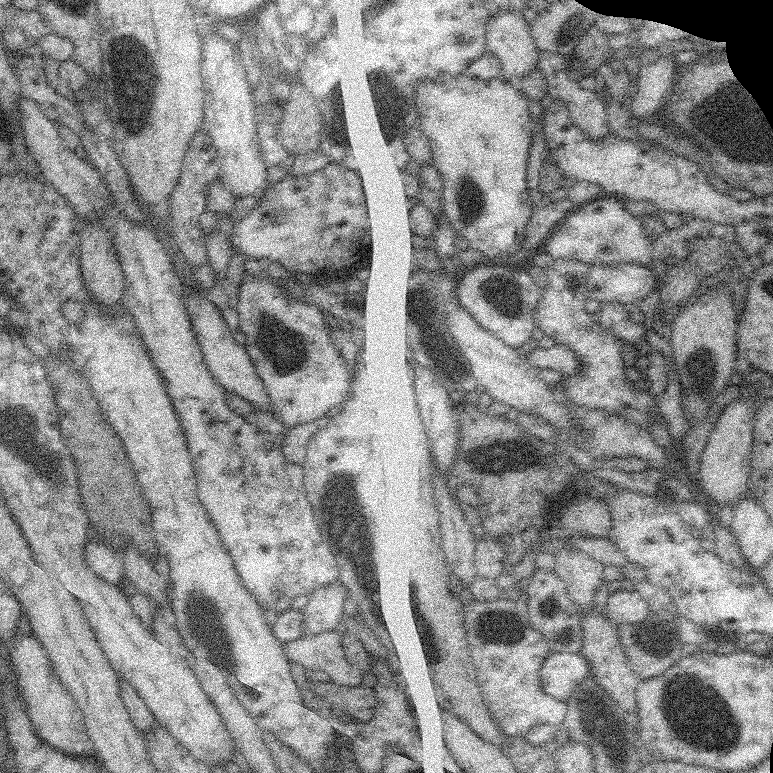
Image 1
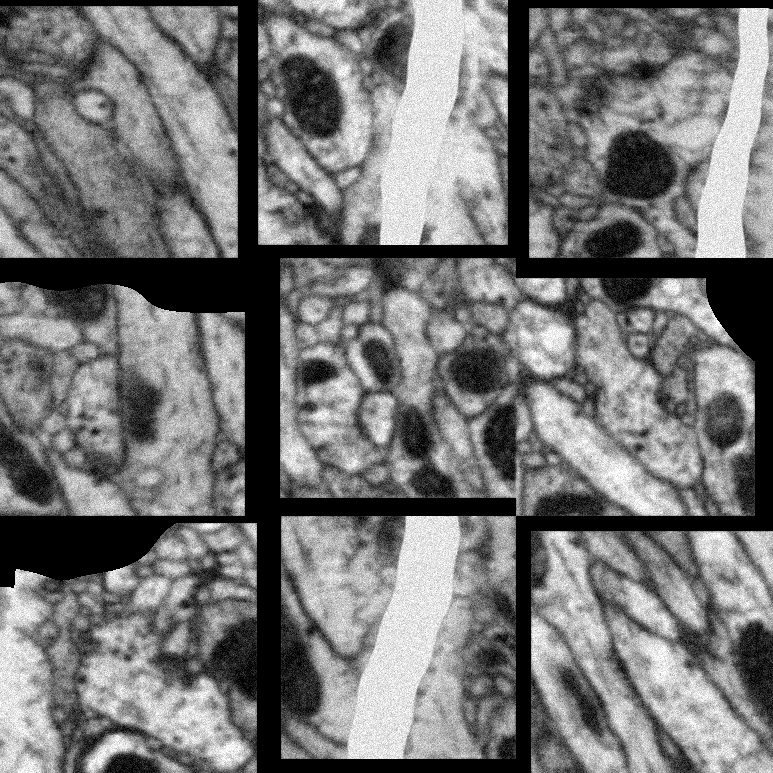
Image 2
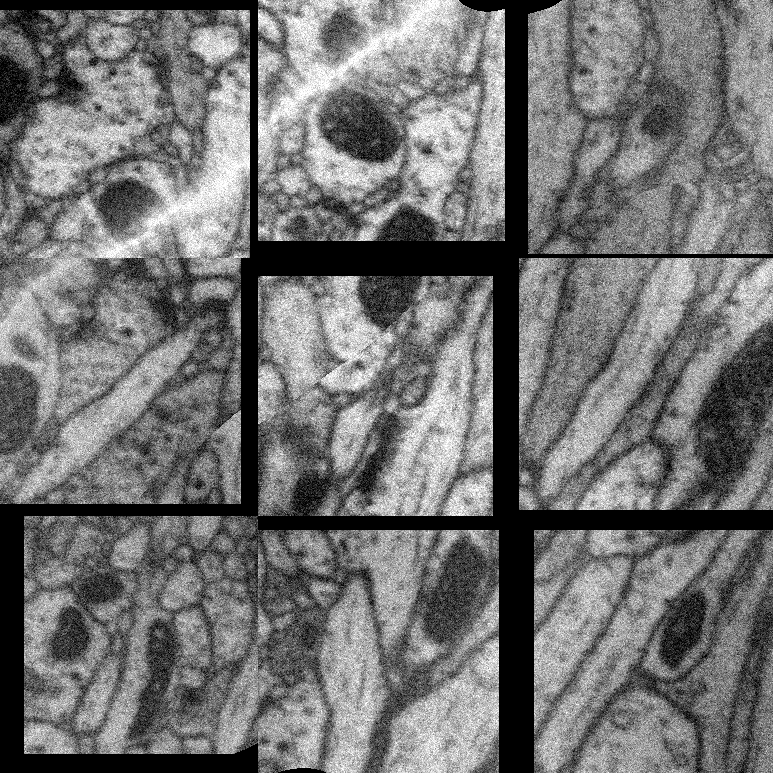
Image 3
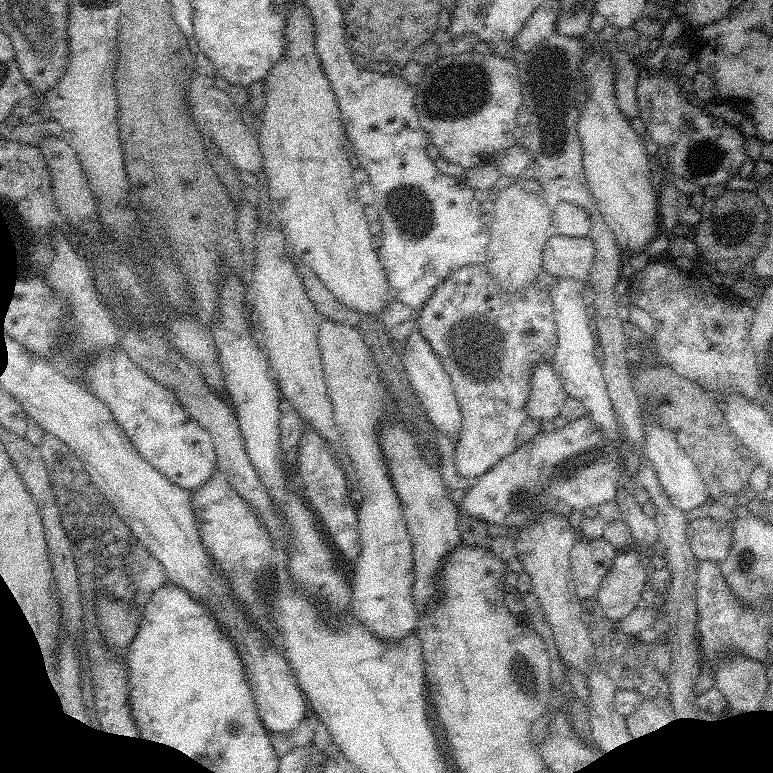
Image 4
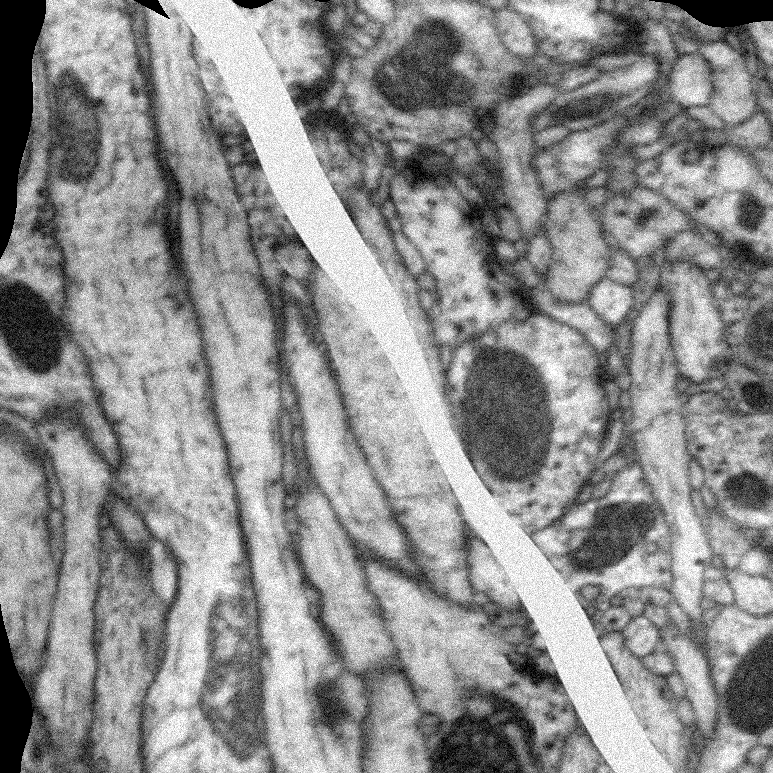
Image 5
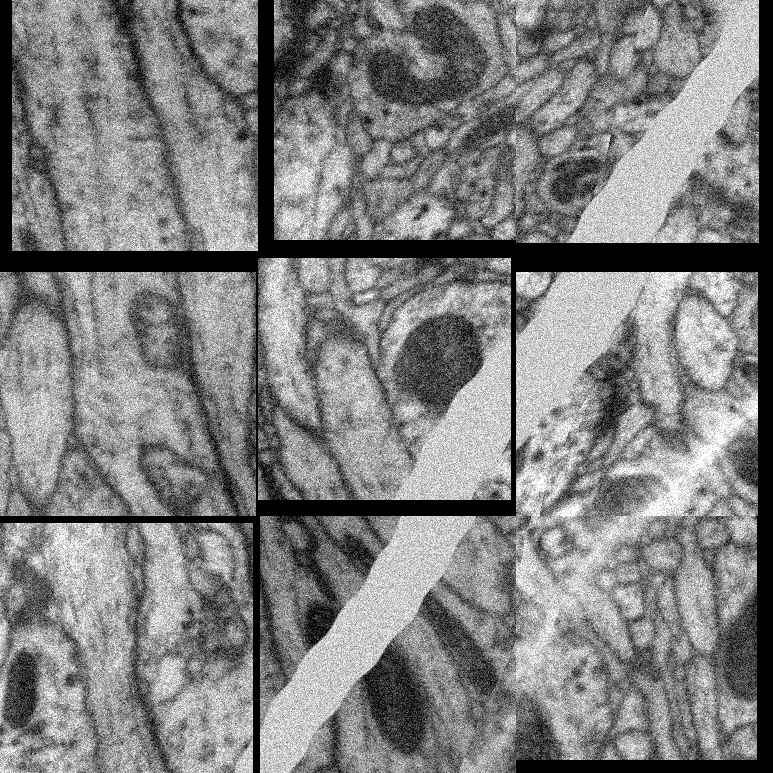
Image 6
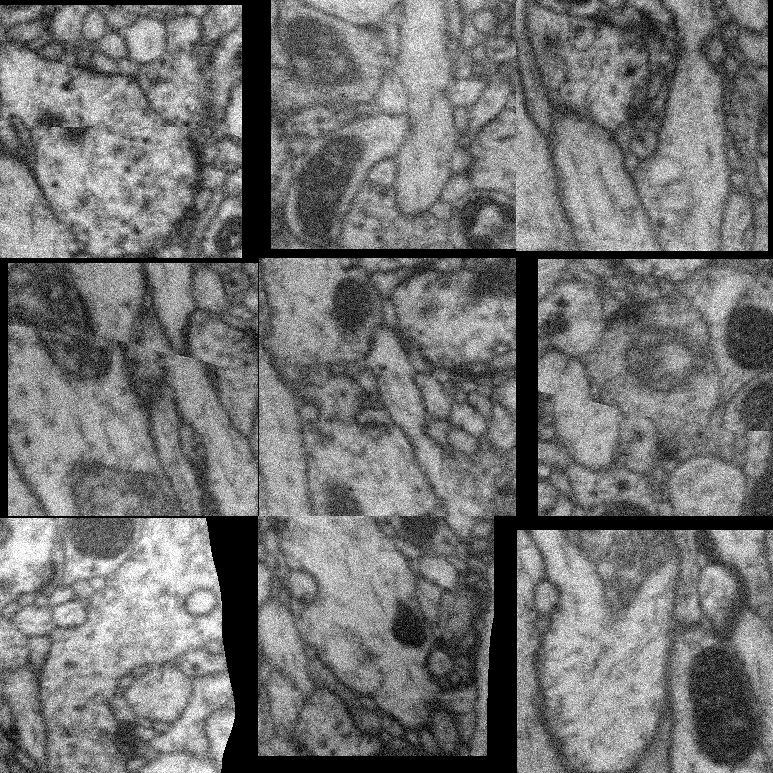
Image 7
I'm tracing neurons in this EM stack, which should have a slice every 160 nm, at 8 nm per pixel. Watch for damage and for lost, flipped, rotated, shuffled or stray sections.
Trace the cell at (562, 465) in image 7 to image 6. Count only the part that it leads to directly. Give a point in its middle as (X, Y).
(636, 418)

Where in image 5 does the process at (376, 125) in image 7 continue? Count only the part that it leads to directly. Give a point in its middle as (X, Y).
(599, 100)

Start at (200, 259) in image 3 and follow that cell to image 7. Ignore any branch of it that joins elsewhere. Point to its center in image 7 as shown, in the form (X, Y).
(144, 41)

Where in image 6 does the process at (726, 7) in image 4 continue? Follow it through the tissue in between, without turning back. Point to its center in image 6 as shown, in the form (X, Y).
(734, 121)

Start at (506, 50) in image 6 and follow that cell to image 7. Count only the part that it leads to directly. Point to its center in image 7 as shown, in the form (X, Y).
(392, 100)

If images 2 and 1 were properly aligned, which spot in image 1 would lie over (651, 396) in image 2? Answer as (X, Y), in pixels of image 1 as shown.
(625, 367)

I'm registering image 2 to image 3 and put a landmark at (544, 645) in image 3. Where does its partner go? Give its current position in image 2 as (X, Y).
(726, 738)

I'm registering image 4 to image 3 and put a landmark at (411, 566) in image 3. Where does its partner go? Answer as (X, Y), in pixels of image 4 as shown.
(371, 483)

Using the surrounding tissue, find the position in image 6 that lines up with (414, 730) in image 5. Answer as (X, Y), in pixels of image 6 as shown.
(455, 725)

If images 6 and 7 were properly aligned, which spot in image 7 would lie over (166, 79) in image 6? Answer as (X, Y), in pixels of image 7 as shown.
(554, 105)

